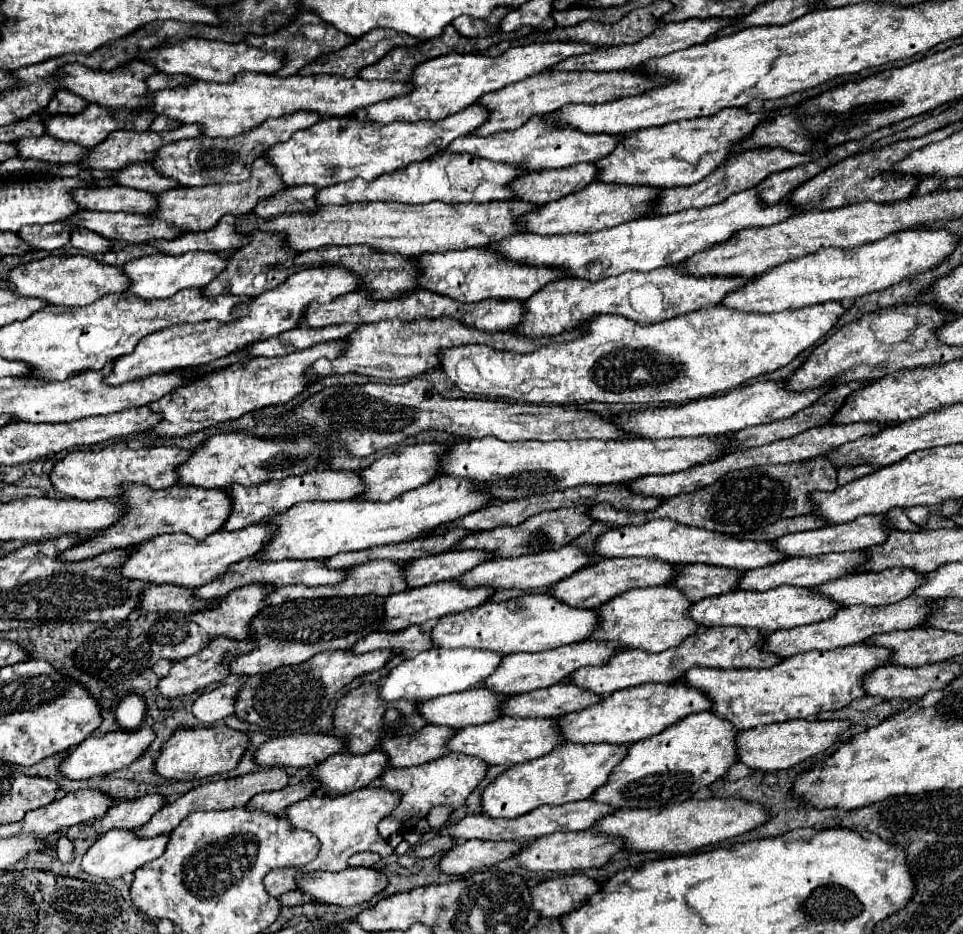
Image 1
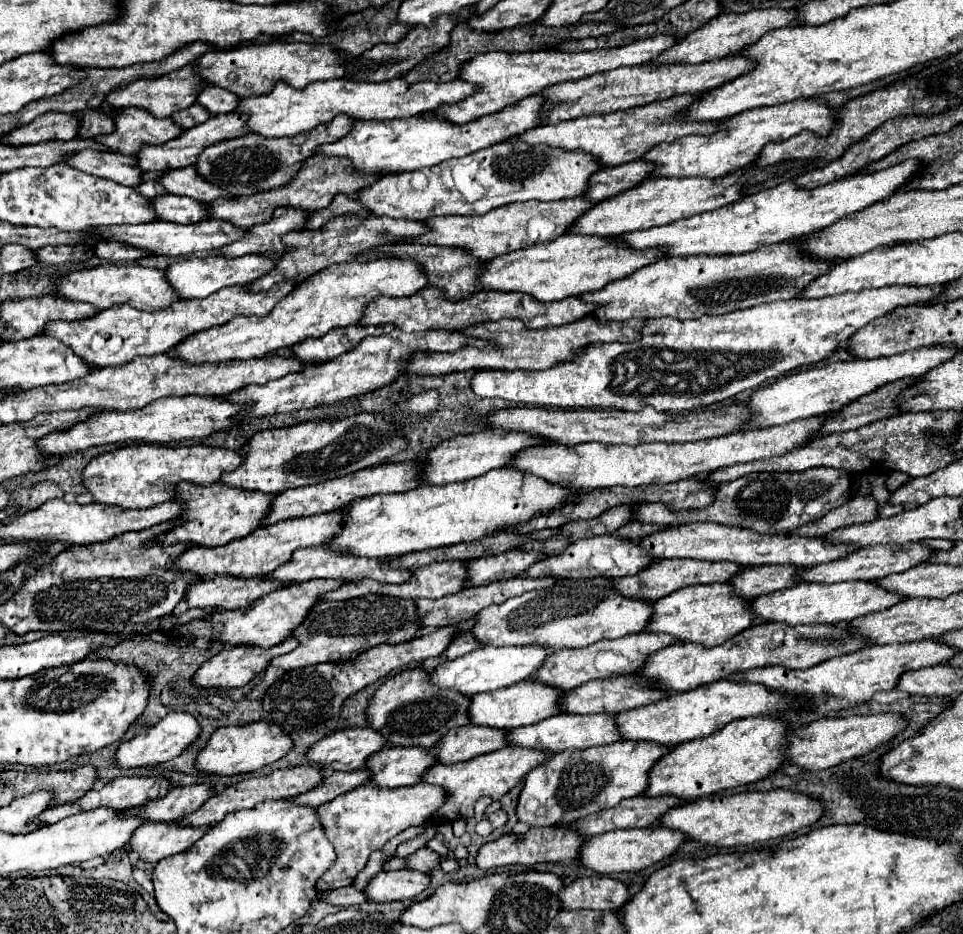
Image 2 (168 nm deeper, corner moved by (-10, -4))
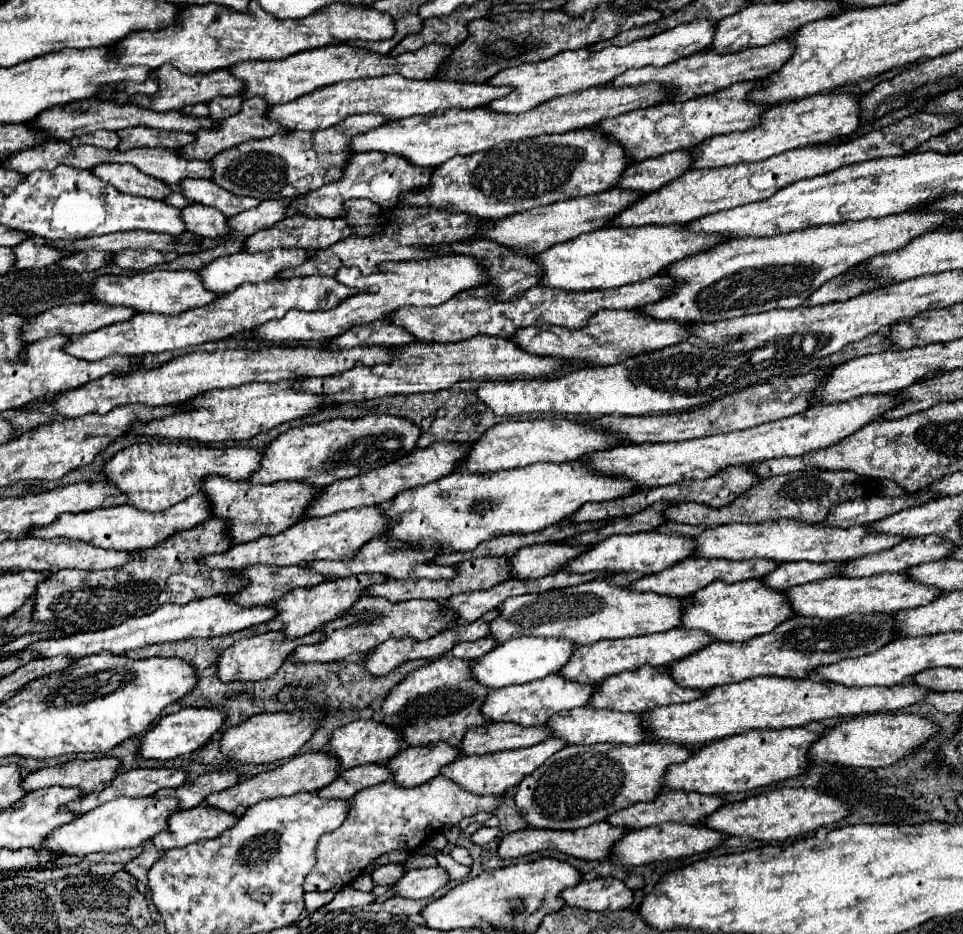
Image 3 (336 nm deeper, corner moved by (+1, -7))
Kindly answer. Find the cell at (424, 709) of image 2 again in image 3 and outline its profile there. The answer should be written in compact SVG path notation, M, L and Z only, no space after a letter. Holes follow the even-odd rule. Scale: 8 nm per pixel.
M444 655L430 665L416 669L386 697L382 705L384 723L402 731L406 745L436 745L440 741L460 745L466 729L490 723L480 711L488 697L488 687L480 685L470 675L472 665L472 659Z

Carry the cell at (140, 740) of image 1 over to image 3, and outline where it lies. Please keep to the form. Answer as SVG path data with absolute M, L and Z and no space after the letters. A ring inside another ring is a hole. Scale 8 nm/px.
M182 707L176 713L164 715L146 735L140 747L140 755L146 759L174 759L186 753L192 753L200 747L204 747L214 733L220 731L220 727L226 721L226 711L216 707Z

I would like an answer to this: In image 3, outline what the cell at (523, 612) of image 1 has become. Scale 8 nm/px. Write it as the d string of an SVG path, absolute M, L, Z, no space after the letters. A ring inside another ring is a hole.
M596 579L576 587L510 597L500 607L498 619L492 621L492 637L500 643L522 635L568 637L578 645L590 645L600 639L660 633L678 627L676 621L680 621L680 601L682 599L658 593L636 593L628 587L618 587Z

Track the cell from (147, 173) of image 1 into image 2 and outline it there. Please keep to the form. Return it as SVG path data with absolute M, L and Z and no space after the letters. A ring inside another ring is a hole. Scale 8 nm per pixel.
M193 166L167 170L161 174L159 182L169 194L189 196L189 198L199 200L199 202L211 202L219 196L227 196L227 192L223 192L221 188L217 188L217 186L205 182L201 176L197 176Z

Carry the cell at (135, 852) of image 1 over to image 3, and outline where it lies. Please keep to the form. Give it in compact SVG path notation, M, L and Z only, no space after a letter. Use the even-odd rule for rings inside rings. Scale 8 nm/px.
M198 805L194 809L180 809L168 819L168 829L158 833L152 843L158 849L186 847L202 839L214 839L220 833L232 829L240 815L220 813L220 809L208 809L208 805Z

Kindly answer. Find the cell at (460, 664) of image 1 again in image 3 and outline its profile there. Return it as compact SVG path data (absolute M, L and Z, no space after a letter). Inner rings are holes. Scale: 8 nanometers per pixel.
M516 637L498 645L484 657L476 659L472 667L472 677L476 677L476 681L492 689L544 679L546 675L558 673L570 661L574 649L576 645L572 645L572 641L564 637Z

